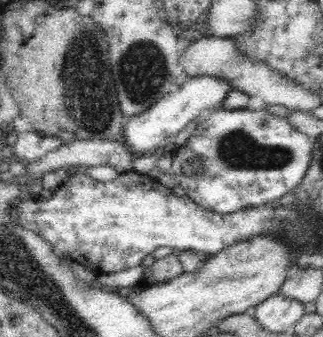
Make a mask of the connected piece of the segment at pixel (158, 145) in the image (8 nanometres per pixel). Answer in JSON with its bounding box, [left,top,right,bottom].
[121,76,230,156]

